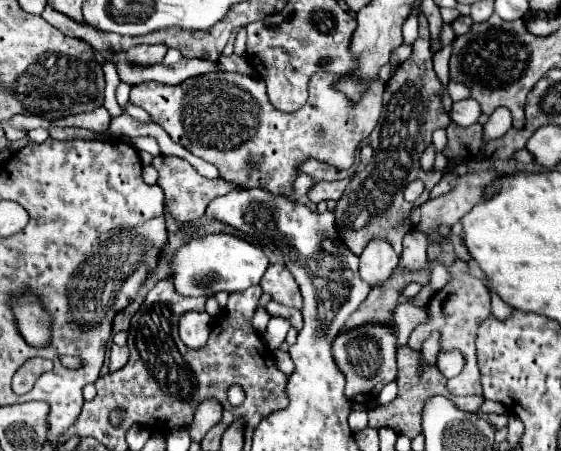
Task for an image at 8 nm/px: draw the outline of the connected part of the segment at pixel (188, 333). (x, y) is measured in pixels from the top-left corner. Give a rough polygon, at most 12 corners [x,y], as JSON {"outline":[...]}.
{"outline":[[202,311],[180,317],[180,339],[186,347],[204,347],[212,317]]}

